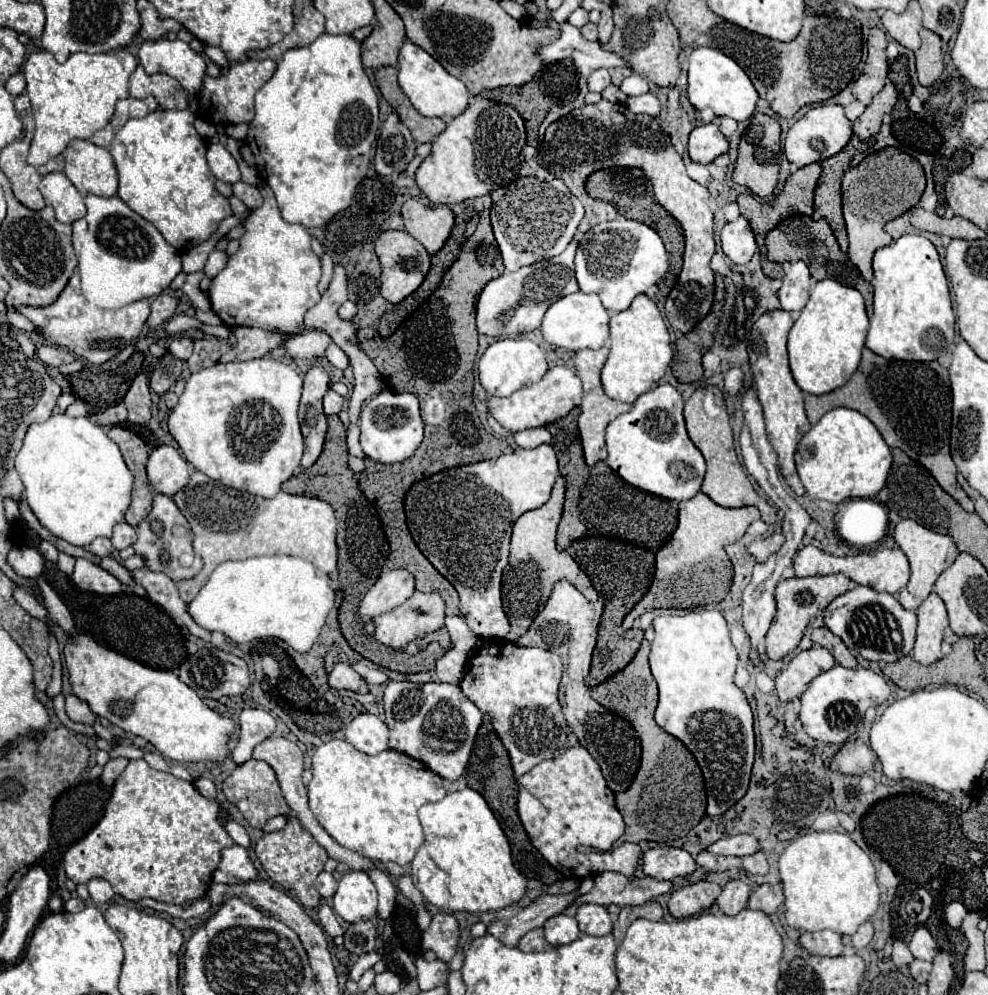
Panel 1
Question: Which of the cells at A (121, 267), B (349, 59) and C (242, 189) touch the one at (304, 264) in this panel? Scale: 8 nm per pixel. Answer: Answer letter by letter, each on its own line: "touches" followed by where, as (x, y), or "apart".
A: apart
B: touches (279, 210)
C: touches (262, 201)

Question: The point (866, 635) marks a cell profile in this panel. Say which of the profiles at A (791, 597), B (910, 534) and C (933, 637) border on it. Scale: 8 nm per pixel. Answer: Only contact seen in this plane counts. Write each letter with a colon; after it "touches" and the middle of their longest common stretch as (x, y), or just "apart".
A: touches (832, 600)
B: touches (904, 607)
C: touches (915, 637)

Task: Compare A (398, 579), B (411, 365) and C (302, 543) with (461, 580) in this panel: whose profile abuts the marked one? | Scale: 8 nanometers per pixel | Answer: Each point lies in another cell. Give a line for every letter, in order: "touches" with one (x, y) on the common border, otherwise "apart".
A: apart
B: touches (412, 537)
C: apart

